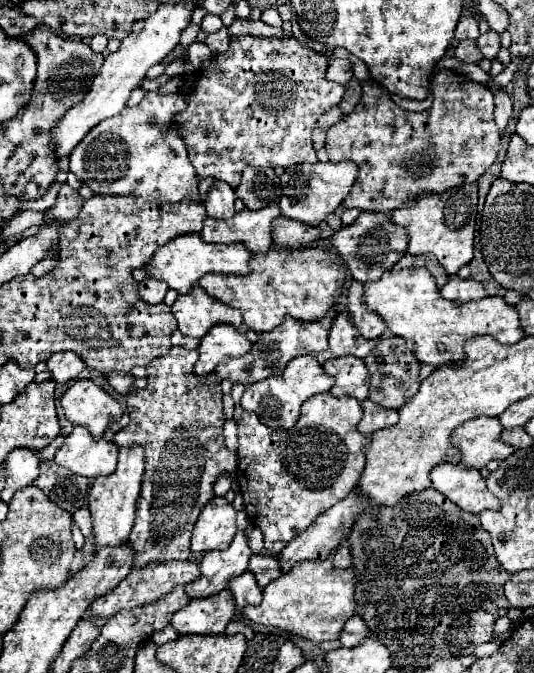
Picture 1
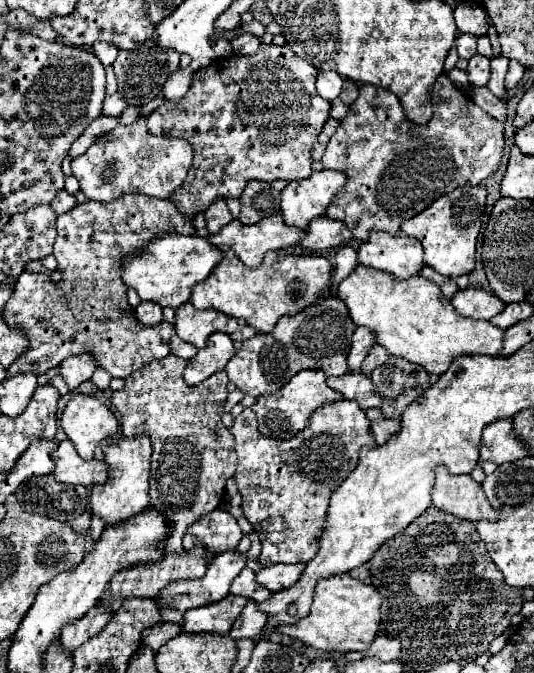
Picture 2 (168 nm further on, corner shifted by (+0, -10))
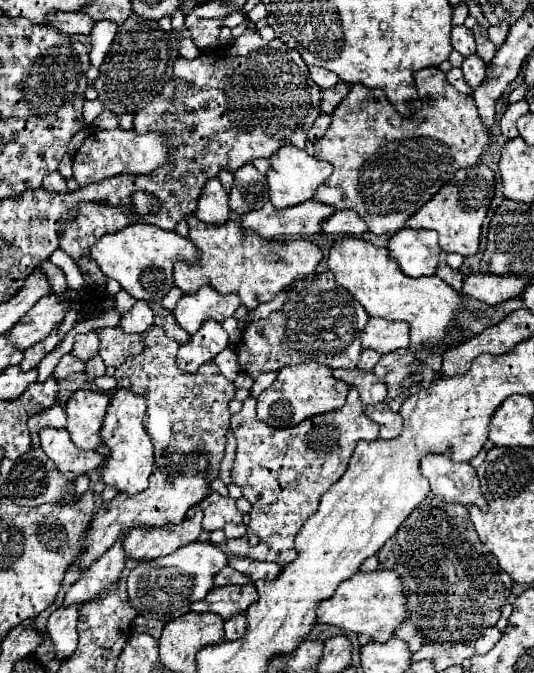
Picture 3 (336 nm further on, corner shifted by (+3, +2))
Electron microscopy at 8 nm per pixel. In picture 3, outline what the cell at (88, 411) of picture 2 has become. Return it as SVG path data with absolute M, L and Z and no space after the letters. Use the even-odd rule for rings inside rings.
M78 390L74 396L66 402L66 414L68 424L66 430L72 436L72 442L82 450L94 450L102 444L100 428L102 420L106 416L110 398L102 392L90 392L90 390Z

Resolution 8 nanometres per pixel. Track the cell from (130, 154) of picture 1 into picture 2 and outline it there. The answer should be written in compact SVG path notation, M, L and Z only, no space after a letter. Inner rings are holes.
M137 116L133 124L119 124L111 132L97 138L85 154L71 162L71 168L87 200L107 204L109 200L117 200L117 196L123 196L125 192L141 192L153 198L171 198L173 192L183 184L191 160L193 150L187 140L153 138L147 132L147 118Z

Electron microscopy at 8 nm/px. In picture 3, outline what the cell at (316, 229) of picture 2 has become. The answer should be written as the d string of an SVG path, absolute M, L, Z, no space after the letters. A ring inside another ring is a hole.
M336 212L334 216L330 216L330 220L326 220L326 224L322 224L322 232L326 234L350 234L350 236L362 236L368 232L364 220L358 216L358 212Z

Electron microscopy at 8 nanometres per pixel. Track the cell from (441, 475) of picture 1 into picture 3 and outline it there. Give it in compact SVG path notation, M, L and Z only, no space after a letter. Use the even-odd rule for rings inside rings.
M430 454L420 462L420 470L438 498L464 506L476 504L486 512L476 470L468 462L454 462L450 454Z

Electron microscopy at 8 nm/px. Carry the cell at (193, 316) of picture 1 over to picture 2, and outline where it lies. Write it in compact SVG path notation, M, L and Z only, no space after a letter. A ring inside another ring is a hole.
M185 302L181 304L181 308L175 310L177 336L185 342L191 342L197 348L203 348L213 332L233 334L235 330L241 328L243 328L241 320L215 310L197 310L193 308L191 302Z

